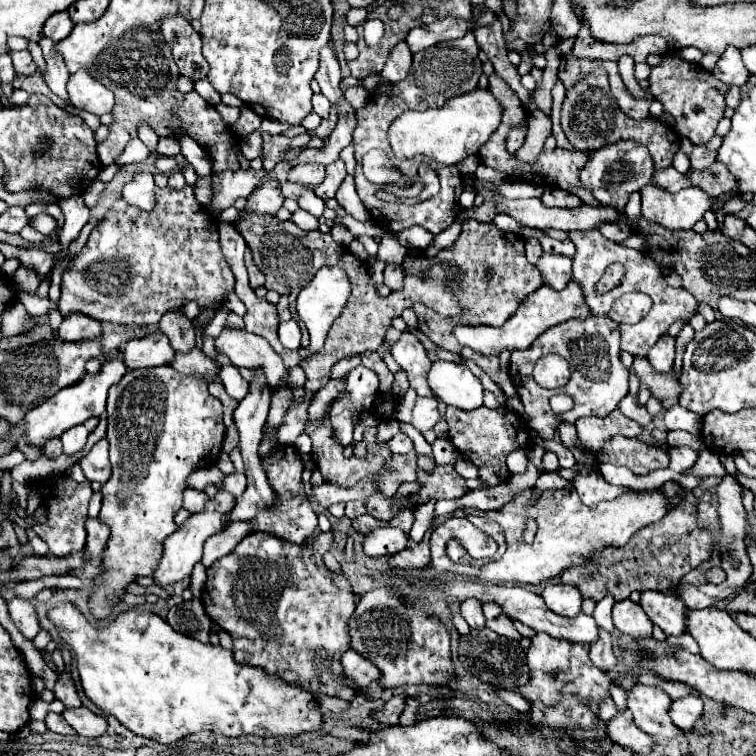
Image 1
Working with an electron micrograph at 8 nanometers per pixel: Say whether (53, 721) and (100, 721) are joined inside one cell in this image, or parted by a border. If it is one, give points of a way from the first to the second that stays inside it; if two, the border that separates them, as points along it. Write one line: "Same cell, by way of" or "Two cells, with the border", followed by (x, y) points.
Two cells, with the border (61, 714), (61, 717), (64, 718), (64, 720), (75, 730), (75, 736)

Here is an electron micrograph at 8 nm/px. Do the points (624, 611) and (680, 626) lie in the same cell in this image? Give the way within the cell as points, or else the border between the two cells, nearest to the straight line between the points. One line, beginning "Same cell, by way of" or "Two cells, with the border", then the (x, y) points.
Two cells, with the border (639, 604), (644, 609), (644, 612), (646, 612), (647, 617), (653, 622), (653, 625)

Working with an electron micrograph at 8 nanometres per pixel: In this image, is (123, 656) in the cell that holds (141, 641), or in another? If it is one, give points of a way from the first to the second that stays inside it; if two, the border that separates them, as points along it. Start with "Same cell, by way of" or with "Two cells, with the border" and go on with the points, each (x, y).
Same cell, by way of (134, 648)

